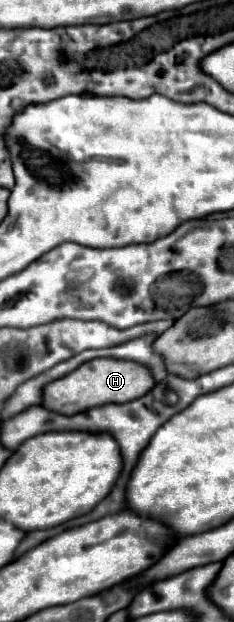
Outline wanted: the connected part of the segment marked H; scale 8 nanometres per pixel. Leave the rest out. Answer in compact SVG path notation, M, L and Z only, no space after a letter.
M100 358L100 360L90 360L70 372L68 376L48 384L44 388L44 408L50 408L54 412L72 416L102 404L110 402L128 402L136 400L144 394L148 394L154 388L154 376L148 366L132 362L132 360L118 360L118 358Z

